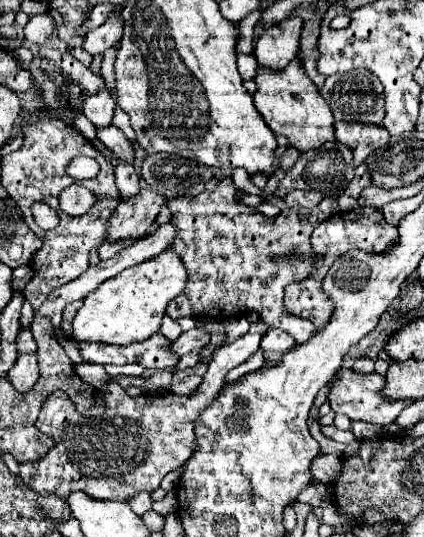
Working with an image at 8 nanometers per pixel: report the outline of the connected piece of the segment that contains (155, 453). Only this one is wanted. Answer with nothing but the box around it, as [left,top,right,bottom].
[21,320,267,502]

